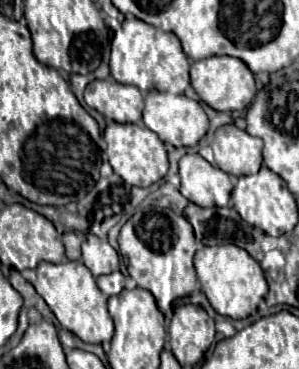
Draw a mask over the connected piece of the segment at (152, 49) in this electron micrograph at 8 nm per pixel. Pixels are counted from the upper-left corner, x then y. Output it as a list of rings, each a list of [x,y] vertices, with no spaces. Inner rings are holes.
[[[127,17],[111,41],[111,77],[117,83],[135,85],[141,91],[155,87],[157,91],[181,95],[189,87],[189,59],[173,33],[155,29],[135,17]]]

